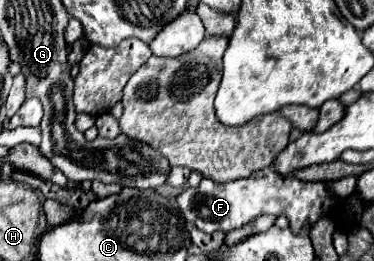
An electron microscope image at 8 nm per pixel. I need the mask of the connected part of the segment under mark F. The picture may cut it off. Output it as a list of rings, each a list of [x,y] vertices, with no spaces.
[[[260,169],[250,177],[234,179],[230,183],[214,183],[212,179],[202,179],[198,187],[186,187],[176,199],[178,209],[186,221],[194,223],[204,233],[214,231],[232,231],[246,221],[256,219],[258,215],[284,215],[290,221],[290,229],[298,233],[306,221],[316,223],[322,215],[328,215],[336,207],[336,199],[326,191],[326,185],[320,181],[300,181],[296,177],[278,177],[272,169]]]

